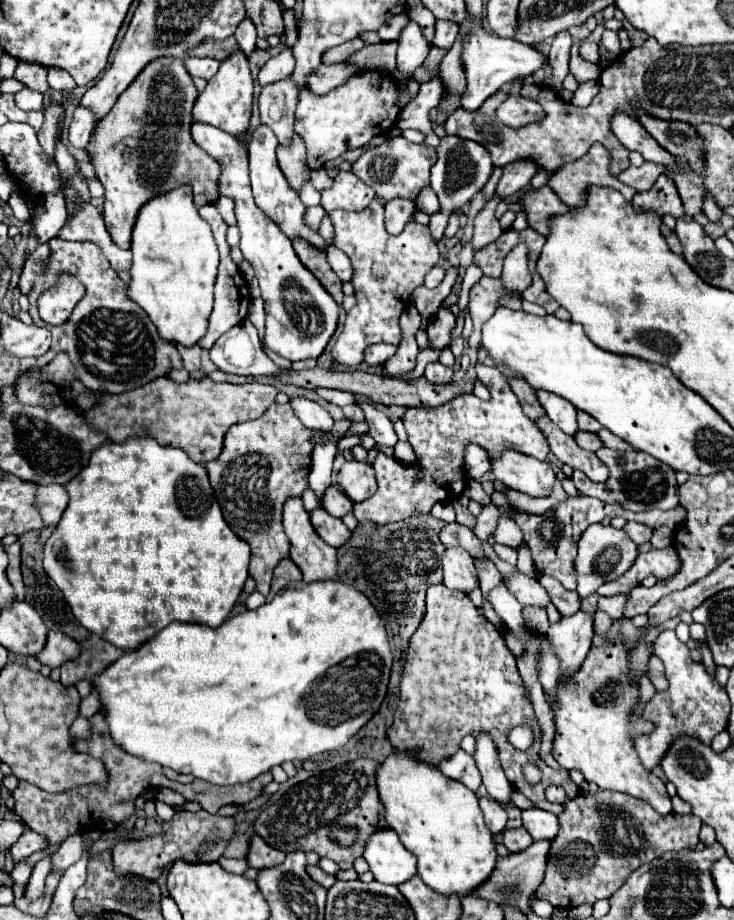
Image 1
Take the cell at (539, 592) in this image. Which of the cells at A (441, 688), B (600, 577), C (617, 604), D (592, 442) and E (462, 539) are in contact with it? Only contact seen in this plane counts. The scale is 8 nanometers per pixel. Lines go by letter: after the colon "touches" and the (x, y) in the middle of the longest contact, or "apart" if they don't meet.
A: apart
B: apart
C: apart
D: apart
E: apart

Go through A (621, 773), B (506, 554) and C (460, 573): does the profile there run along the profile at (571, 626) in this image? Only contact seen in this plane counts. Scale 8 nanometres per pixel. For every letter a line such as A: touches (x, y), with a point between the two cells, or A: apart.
A: touches (579, 669)
B: apart
C: apart

